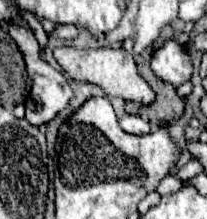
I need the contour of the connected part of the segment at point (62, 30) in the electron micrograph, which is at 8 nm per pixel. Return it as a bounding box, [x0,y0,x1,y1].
[50,24,80,40]

